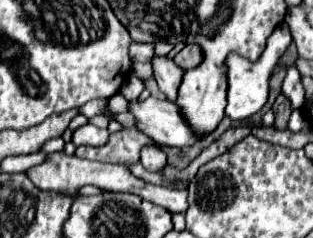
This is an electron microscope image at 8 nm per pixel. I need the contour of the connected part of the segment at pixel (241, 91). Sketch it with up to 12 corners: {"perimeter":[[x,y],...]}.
{"perimeter":[[288,25],[250,63],[230,55],[226,115],[248,119],[268,103],[272,71],[292,43]]}

